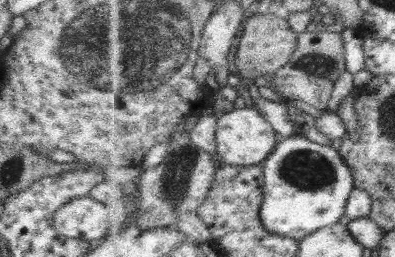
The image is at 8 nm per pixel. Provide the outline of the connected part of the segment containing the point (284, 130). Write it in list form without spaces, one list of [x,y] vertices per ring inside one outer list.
[[[252,91],[248,95],[252,102],[256,104],[259,112],[264,115],[264,119],[272,125],[274,132],[280,134],[283,138],[298,135],[298,124],[289,119],[284,106],[284,99],[279,102],[270,101],[262,98],[257,92]]]

